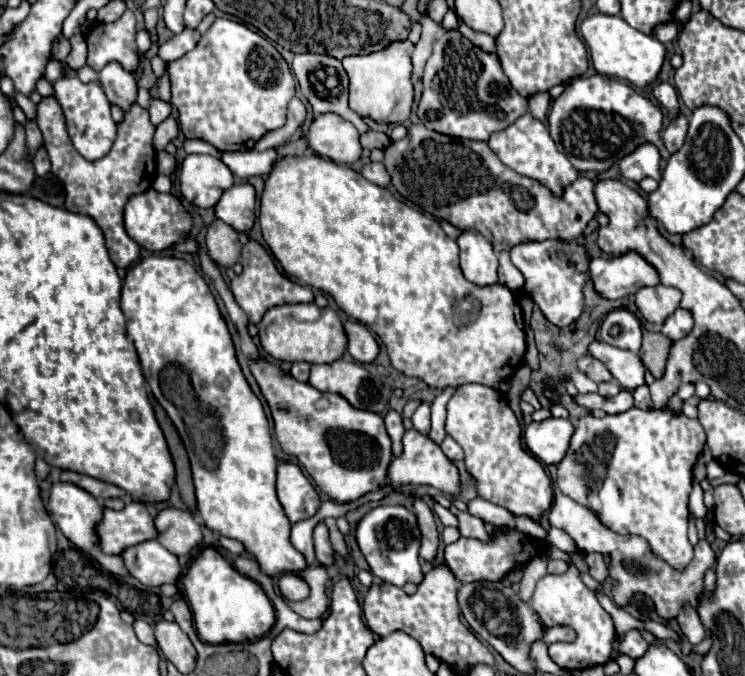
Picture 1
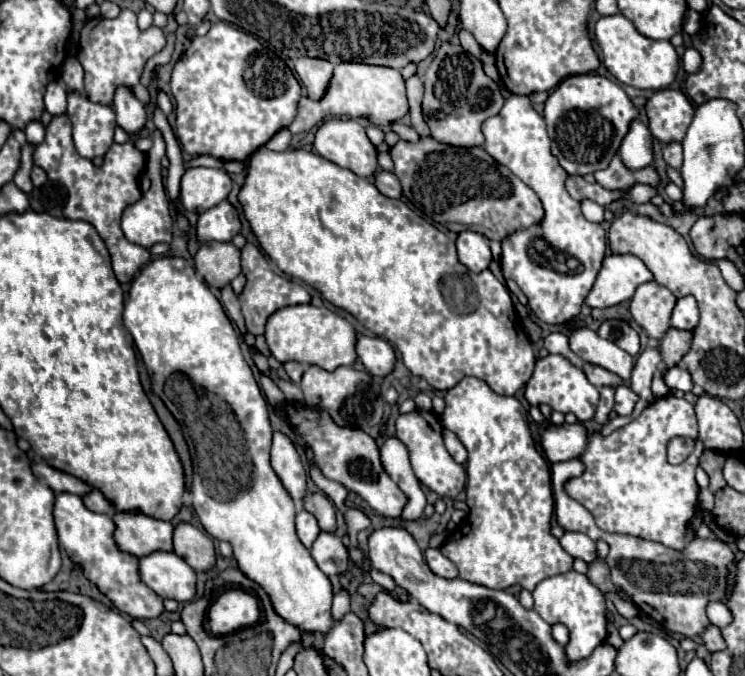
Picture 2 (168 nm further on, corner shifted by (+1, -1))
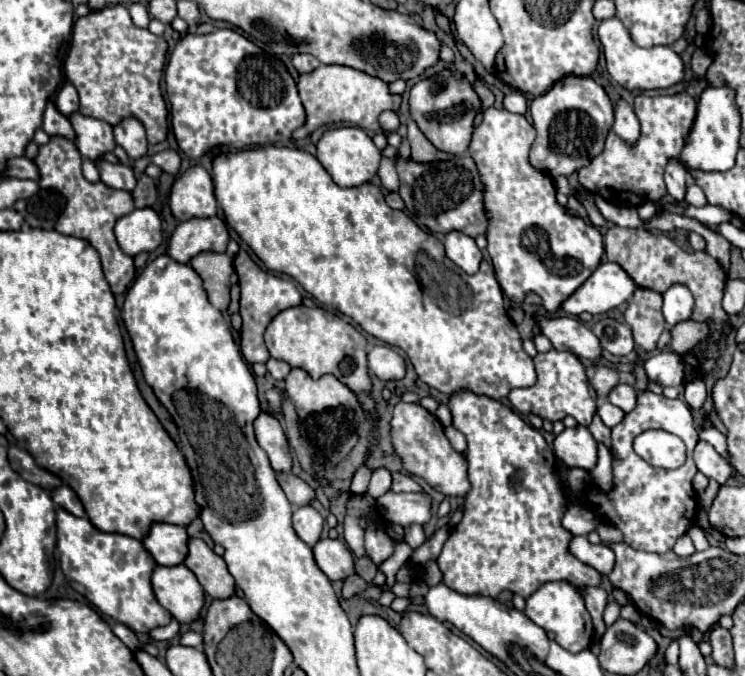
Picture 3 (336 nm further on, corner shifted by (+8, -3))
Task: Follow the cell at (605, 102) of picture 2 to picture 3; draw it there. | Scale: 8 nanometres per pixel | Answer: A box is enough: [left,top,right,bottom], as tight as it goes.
[530,75,614,179]

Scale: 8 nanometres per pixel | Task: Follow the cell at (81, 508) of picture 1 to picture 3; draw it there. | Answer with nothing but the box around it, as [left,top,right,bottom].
[56,509,170,633]

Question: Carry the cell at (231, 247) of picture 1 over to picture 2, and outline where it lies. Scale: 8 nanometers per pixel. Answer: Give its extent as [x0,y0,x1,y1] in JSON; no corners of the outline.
[195,243,241,289]

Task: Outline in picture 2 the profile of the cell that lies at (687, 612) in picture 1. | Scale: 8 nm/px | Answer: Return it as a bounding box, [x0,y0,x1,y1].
[703,625,725,653]

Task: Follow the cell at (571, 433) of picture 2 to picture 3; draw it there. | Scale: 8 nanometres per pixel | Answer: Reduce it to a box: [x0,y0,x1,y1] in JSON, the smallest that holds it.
[552,427,598,471]

